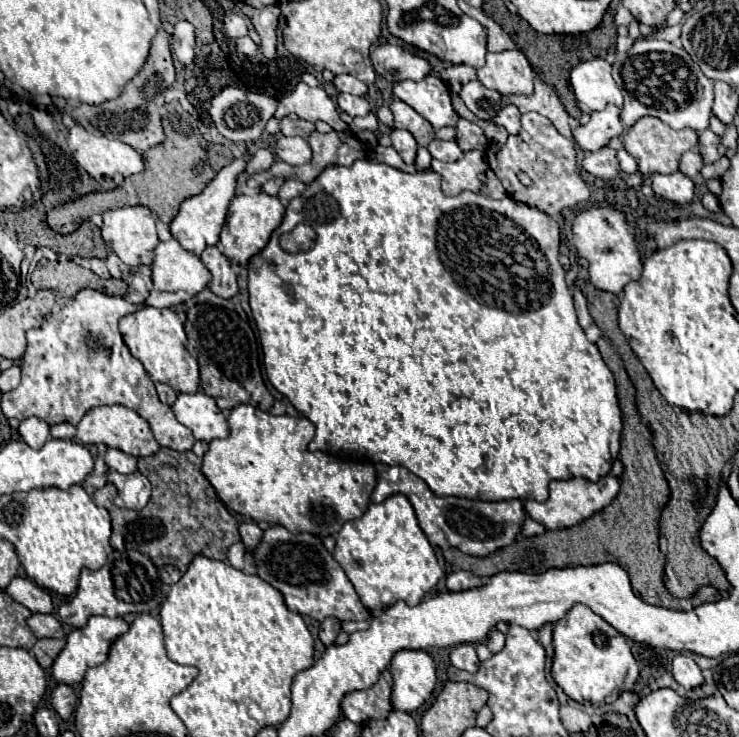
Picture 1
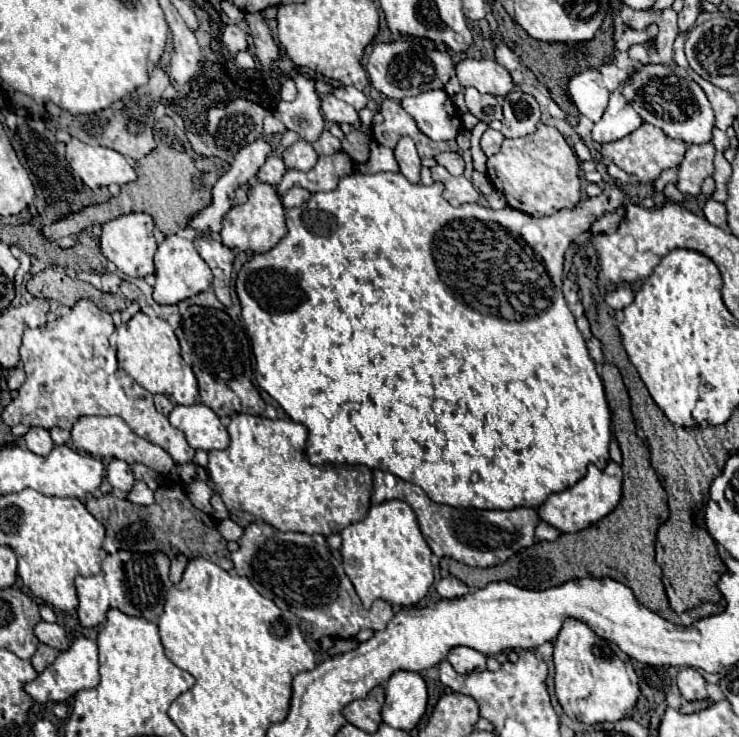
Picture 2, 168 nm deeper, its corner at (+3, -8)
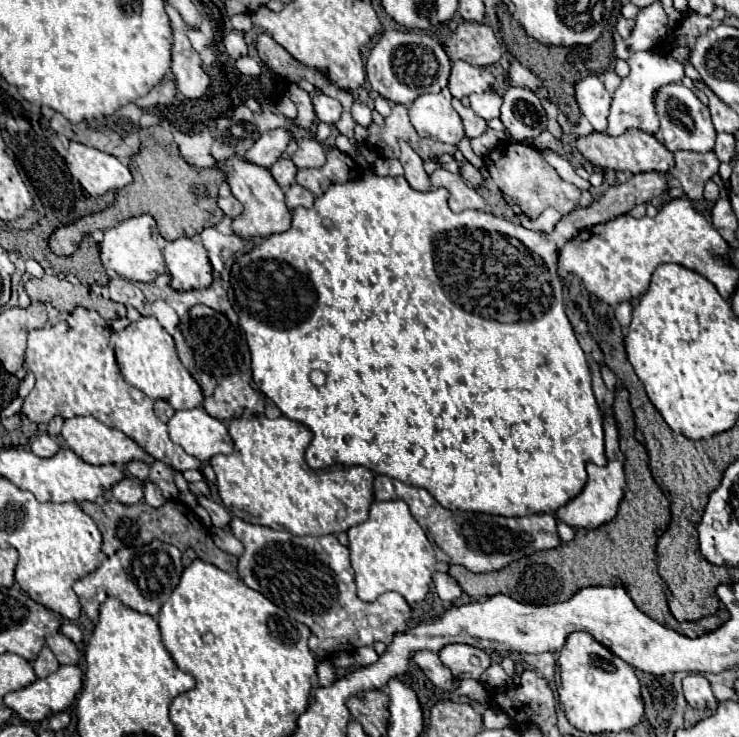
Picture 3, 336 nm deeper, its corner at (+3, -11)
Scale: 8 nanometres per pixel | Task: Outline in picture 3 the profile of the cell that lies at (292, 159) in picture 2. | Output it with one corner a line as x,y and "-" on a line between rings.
304,137
298,143
298,151
292,157
298,169
308,169
308,167
322,167
326,163
326,151
324,145
316,137

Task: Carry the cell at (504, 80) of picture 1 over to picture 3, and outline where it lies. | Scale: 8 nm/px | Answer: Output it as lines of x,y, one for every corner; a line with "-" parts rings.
456,61
448,79
448,89
452,97
462,99
472,93
484,93
492,89
494,75
488,67
474,67
466,61

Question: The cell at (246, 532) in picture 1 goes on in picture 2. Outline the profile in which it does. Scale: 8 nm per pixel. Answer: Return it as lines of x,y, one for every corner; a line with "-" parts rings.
222,520
222,522
218,524
218,530
220,530
220,534
222,534
226,540
240,540
240,538
242,538
242,532
244,532
234,520

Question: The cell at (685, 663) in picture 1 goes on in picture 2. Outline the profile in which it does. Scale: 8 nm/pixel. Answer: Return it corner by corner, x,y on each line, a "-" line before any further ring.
682,668
680,670
680,674
678,674
678,688
680,688
680,694
686,700
704,700
704,698
708,698
708,694
706,694
706,680
694,668

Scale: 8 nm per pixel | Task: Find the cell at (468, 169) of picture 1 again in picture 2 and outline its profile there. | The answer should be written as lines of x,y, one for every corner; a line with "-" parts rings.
434,166
432,178
436,182
444,184
444,198
452,206
460,206
464,202
478,202
480,200
480,192
472,186
470,180
466,180
464,176
452,176
444,166

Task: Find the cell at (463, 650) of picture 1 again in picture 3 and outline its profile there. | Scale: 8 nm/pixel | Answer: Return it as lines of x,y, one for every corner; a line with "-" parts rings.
458,643
442,647
438,657
454,677
466,677
466,679
480,679
480,675
492,663
490,655
484,649

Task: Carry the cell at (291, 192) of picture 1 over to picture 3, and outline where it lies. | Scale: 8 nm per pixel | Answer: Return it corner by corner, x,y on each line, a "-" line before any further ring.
298,183
290,185
290,189
286,191
286,205
290,207
290,211
294,211
296,207
312,207
314,199
316,197
306,187
302,187

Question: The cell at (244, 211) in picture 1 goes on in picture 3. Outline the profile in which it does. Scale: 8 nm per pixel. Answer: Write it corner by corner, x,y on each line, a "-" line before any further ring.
228,157
222,161
216,161
214,167
224,167
228,165
232,171
224,171
226,173
226,183
230,185
230,193
240,199
240,203
244,205
244,213
242,217
236,217
232,221
232,229
236,235
248,239
248,237
270,237
274,233
282,233
290,229
290,221
292,221
292,213
286,207
284,201
284,191
278,187
278,183
274,181
274,177
270,175
270,171
266,167
260,167
256,163
250,163
242,157

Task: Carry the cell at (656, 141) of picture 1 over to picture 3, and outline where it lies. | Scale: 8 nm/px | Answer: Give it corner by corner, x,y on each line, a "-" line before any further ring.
638,129
626,131
618,137
594,131
590,135
578,137
576,147
592,165
602,167
602,169
628,171
628,173
644,173
644,171
662,171
662,173
666,173
674,167
672,151
668,151
662,143
658,143
658,139
654,135
648,135
648,133
638,131

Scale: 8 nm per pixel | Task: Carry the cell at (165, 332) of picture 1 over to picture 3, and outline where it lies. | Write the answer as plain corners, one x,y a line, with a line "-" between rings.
140,317
126,329
113,332
110,336
116,351
118,367
124,379
144,391
150,399
168,401
174,409
194,409
202,405
202,389
192,379
188,369
180,363
172,337
162,329
156,317

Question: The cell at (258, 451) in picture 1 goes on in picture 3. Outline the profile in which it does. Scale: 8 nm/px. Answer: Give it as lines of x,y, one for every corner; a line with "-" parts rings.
288,417
278,419
234,419
230,423
230,437
234,439
234,453
232,455
216,455
210,459
210,465
216,473
216,485
220,499
228,511
244,511
246,515
254,517
256,523
264,523
272,529
286,529
292,535
328,535
328,533
342,533
350,527
364,523
368,519
368,509
374,501
374,473
366,467
342,467
338,471
314,471
304,461
306,443
312,439
312,431

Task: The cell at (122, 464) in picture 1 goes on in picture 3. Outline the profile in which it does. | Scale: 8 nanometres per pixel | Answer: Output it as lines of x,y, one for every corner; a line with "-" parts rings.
126,477
118,485
114,485
112,495
124,505
136,505
136,503
140,503
144,499
142,485
134,477

